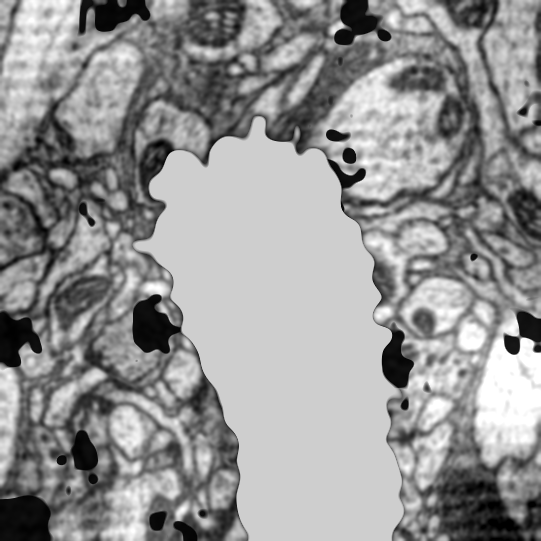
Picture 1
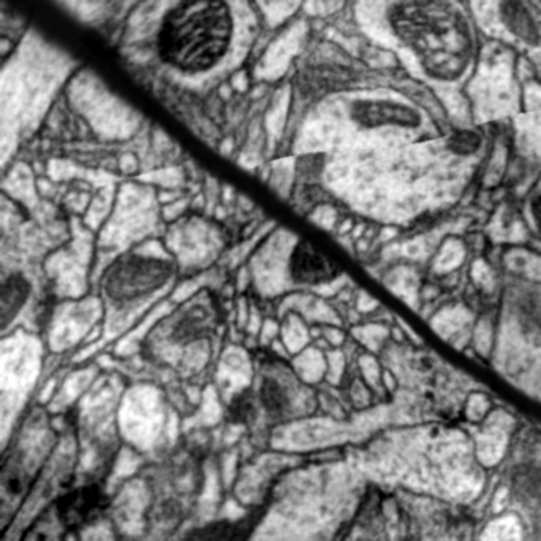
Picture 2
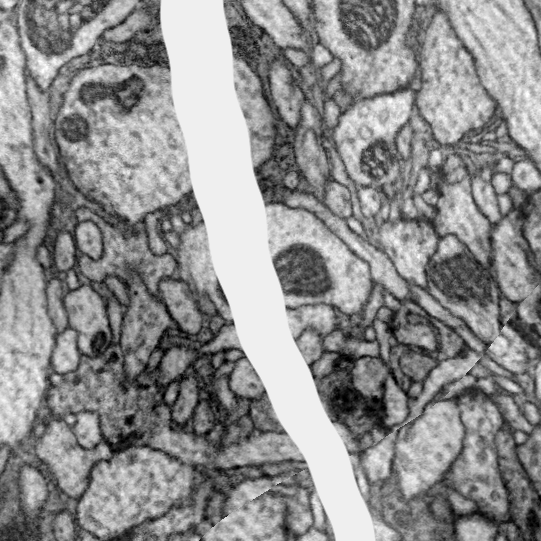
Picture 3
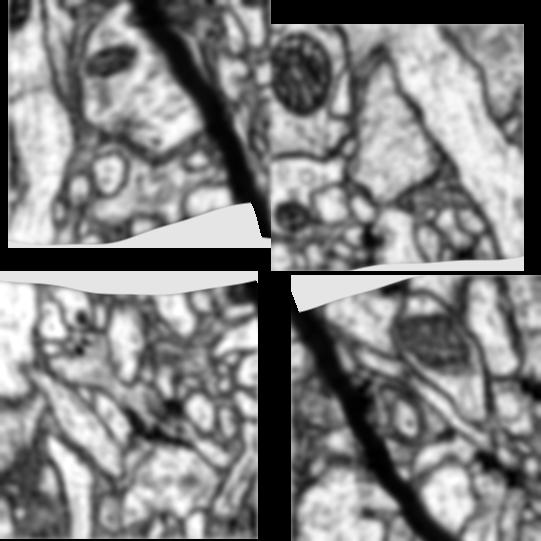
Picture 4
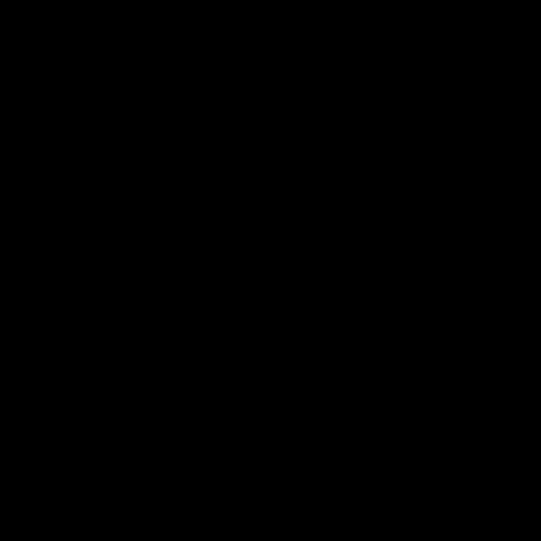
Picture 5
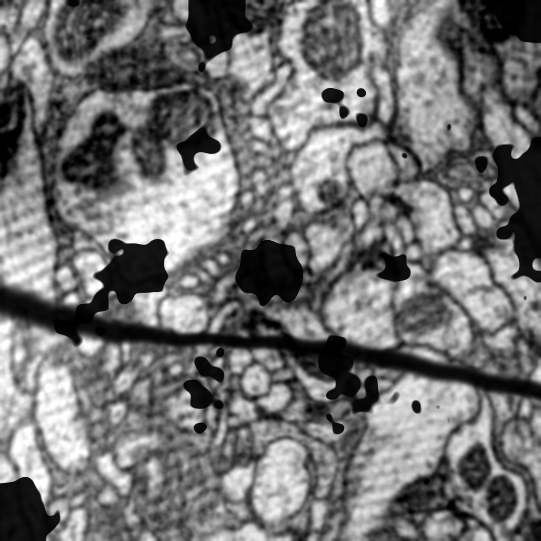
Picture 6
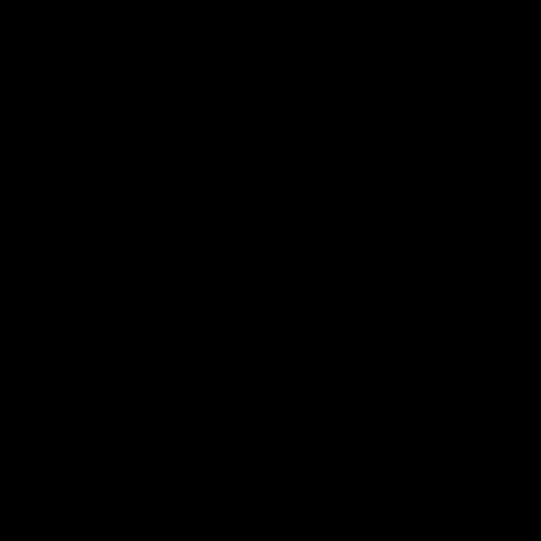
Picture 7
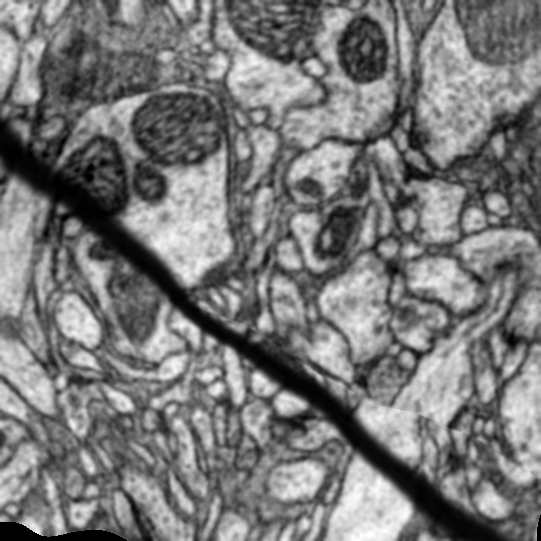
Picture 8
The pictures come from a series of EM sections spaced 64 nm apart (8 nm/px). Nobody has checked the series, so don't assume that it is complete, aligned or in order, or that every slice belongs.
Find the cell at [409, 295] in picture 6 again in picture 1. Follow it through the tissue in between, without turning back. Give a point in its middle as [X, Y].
[79, 297]

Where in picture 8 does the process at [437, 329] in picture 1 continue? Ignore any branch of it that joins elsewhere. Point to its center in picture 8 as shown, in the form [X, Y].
[75, 324]

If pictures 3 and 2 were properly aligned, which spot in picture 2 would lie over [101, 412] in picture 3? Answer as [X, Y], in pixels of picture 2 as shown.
[458, 392]

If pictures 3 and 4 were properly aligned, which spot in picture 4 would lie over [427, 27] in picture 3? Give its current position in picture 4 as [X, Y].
[363, 90]

